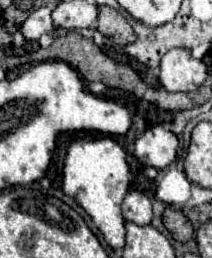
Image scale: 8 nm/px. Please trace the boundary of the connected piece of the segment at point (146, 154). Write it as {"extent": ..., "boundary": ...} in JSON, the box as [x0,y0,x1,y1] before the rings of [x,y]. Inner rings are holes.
{"extent":[135,126,177,170],"boundary":[[[153,126],[145,130],[135,142],[135,158],[157,170],[163,170],[177,158],[177,136],[165,126]]]}

